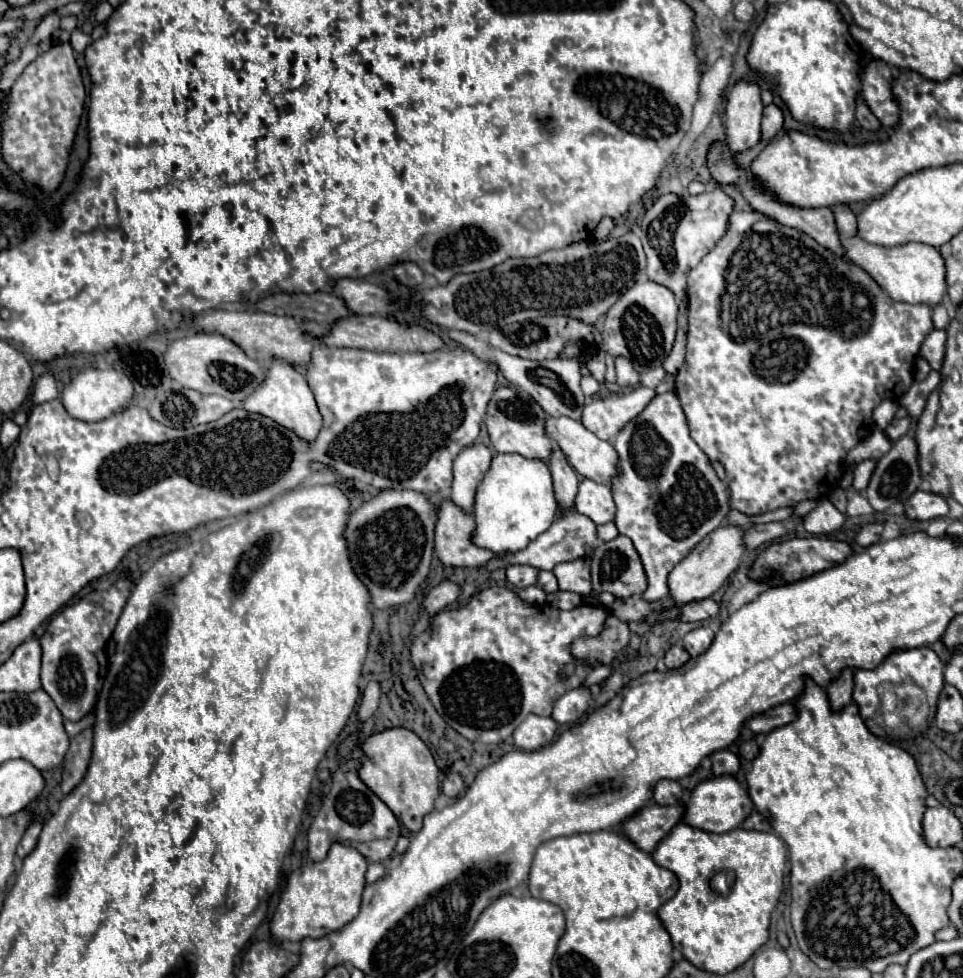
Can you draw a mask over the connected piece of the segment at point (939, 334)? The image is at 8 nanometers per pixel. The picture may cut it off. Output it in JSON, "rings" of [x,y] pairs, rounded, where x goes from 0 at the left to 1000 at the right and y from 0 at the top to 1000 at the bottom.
{"rings":[[[969,336],[961,347],[958,347],[958,353],[952,361],[952,365],[961,367],[967,377],[975,379],[977,373],[979,373],[979,365],[981,365],[981,338],[977,336]]]}

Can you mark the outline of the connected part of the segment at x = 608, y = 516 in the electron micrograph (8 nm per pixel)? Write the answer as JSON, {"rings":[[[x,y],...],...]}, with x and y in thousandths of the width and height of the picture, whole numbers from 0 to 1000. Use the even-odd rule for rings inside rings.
{"rings":[[[605,490],[601,494],[597,520],[610,527],[612,531],[616,531],[620,537],[626,537],[639,531],[639,514],[637,514],[634,500],[614,490]]]}

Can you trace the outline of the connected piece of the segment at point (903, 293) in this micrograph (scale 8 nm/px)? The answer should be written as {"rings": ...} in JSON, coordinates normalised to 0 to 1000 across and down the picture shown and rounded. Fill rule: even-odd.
{"rings":[[[865,210],[863,216],[867,220],[867,230],[869,230],[869,238],[877,255],[877,261],[886,269],[896,273],[923,300],[925,306],[946,310],[946,312],[963,310],[967,314],[979,308],[981,298],[983,298],[981,269],[971,253],[958,251],[958,248],[940,248],[931,253],[917,253],[917,251],[900,248],[890,240],[890,220],[880,210]]]}

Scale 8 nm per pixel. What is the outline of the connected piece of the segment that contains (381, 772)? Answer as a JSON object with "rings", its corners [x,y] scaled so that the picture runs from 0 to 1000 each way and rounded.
{"rings":[[[402,745],[381,754],[377,768],[375,799],[410,831],[421,850],[433,852],[439,844],[439,835],[450,829],[456,813],[456,786],[445,764],[425,745]]]}

